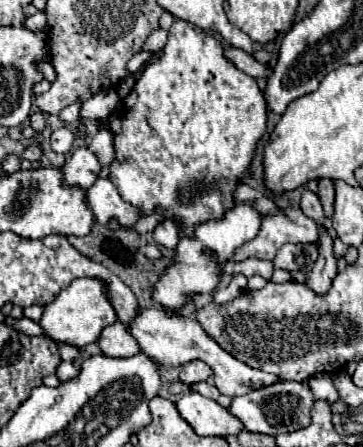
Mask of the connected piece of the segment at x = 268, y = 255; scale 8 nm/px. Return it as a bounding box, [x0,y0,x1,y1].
[231,206,317,262]

